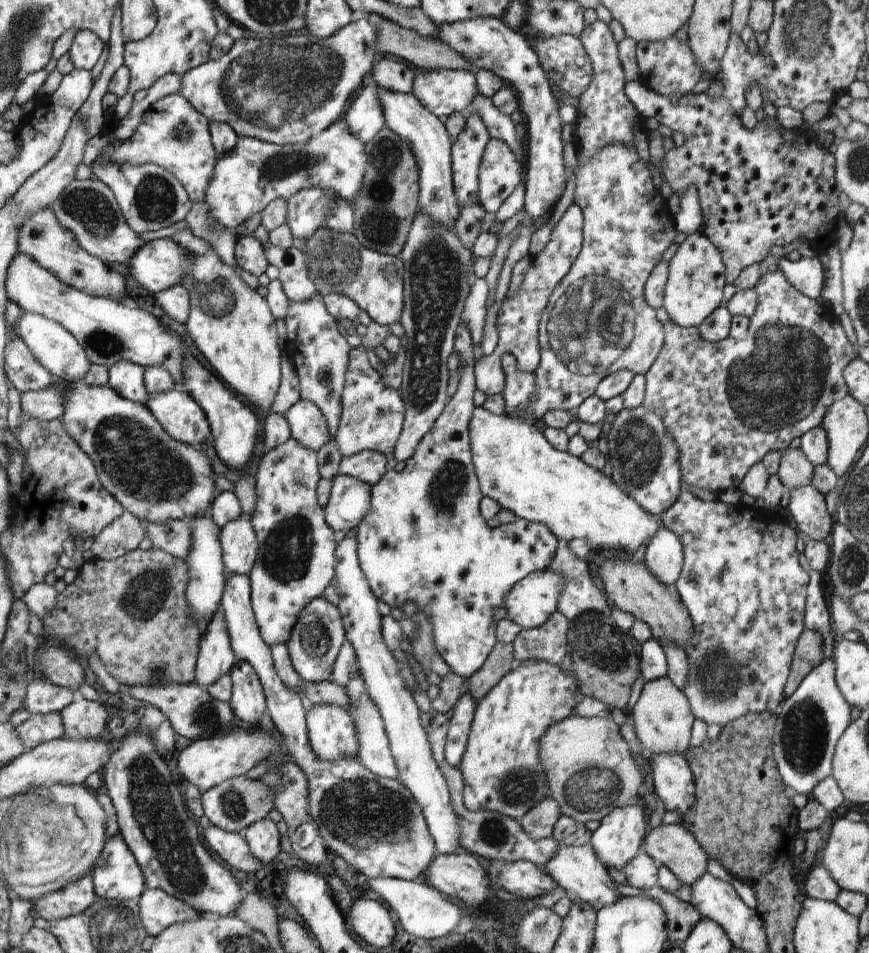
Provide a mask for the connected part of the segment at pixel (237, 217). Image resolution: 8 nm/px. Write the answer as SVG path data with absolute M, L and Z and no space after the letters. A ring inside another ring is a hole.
M344 119L337 120L306 143L277 145L238 137L234 148L217 159L205 201L215 219L233 231L252 215L264 211L274 199L288 200L302 189L321 186L351 204L360 190L368 166L364 147L360 138L350 132Z

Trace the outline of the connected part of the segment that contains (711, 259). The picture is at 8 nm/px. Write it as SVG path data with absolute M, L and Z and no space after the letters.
M702 232L689 235L669 262L669 278L663 297L663 306L669 319L683 327L699 327L707 316L724 304L722 291L725 284L721 252Z

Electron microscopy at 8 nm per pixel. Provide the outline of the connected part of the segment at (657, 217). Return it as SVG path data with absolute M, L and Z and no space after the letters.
M618 143L607 144L596 152L595 155L592 155L589 160L585 160L585 163L579 162L574 170L574 178L576 188L573 202L578 205L583 212L585 223L584 244L569 274L561 280L561 283L558 284L557 287L554 287L552 294L549 296L548 304L539 320L541 359L536 372L534 372L536 376L537 398L529 404L527 411L522 411L519 415L512 416L512 418L526 421L527 423L536 421L536 425L541 424L543 416L549 410L560 409L568 411L570 408L576 408L576 406L580 407L586 398L595 394L595 388L598 386L598 383L610 373L620 369L626 369L633 372L635 375L645 375L657 359L665 339L663 324L660 323L656 317L656 309L652 308L646 302L644 289L649 274L652 272L654 266L660 262L664 251L673 244L674 238L676 238L676 234L678 234L678 230L675 225L674 215L670 212L667 205L666 196L664 196L664 194L659 191L659 188L656 188L654 183L652 183L652 172L650 171L650 167L648 167L648 164L638 156L636 149Z

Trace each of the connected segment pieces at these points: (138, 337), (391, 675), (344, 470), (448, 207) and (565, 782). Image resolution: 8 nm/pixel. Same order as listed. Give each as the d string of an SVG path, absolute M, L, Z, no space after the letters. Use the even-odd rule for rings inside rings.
M20 253L15 256L8 270L6 288L9 300L18 304L24 313L42 315L44 318L52 319L68 330L84 349L91 363L96 363L109 370L121 360L142 365L144 368L148 365L160 365L172 375L176 386L179 386L183 381L181 362L184 342L175 332L163 327L158 318L140 309L140 307L131 309L108 297L91 297L89 294L59 281L54 273L42 268L33 257Z
M348 535L338 544L337 548L337 592L340 596L338 608L344 617L345 631L348 642L352 643L359 664L359 672L364 678L368 694L379 708L385 731L393 756L400 770L399 780L417 799L428 822L429 832L436 841L437 852L440 855L466 852L460 848L461 830L458 817L451 805L449 788L440 772L435 758L432 758L430 742L424 727L421 725L420 710L412 698L412 694L401 677L398 660L392 655L382 634L383 617L378 611L378 598L374 594L368 578L361 568L358 552L358 540Z
M369 450L342 457L339 474L358 477L358 480L373 486L384 478L388 459L384 453Z
M382 87L377 89L385 126L406 140L416 157L420 170L418 211L425 213L430 221L454 229L461 209L456 200L456 186L453 184L453 138L449 136L448 129L438 116L430 112L413 93L392 92Z
M570 715L568 718L557 722L554 726L550 727L546 731L546 736L542 736L542 764L545 768L545 771L548 773L549 788L551 790L551 797L558 803L560 807L561 814L566 815L567 817L572 818L576 822L585 825L588 820L599 820L601 821L607 814L610 814L612 810L616 807L624 807L626 805L636 804L642 794L644 787L644 771L641 765L636 762L629 744L624 740L624 737L621 735L620 727L614 723L612 718L594 718L590 717L581 717L578 715Z

